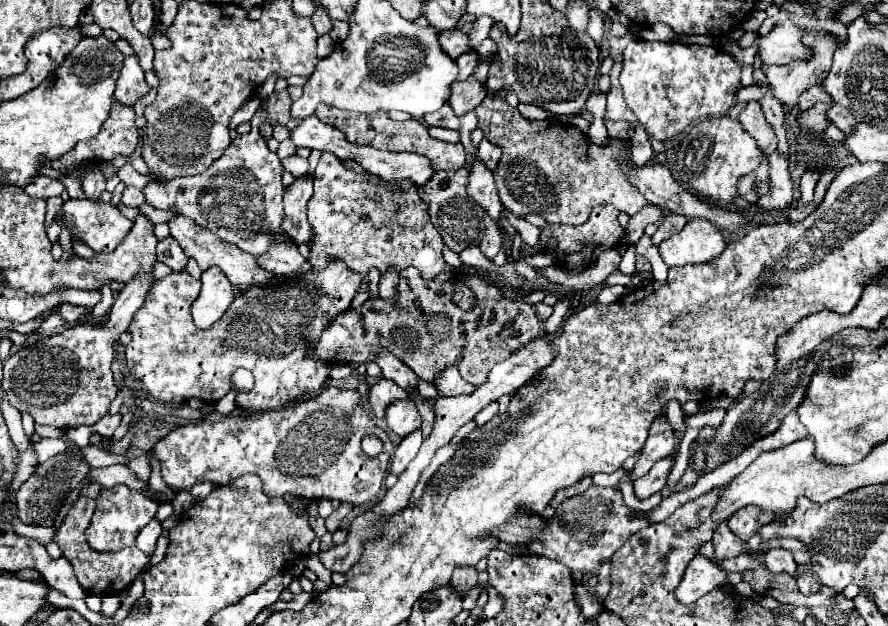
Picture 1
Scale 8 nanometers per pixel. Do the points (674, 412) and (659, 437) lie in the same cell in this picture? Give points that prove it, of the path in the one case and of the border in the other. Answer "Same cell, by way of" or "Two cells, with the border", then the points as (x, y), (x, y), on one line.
Two cells, with the border (664, 416), (668, 417), (670, 424), (675, 429), (679, 430), (681, 433)

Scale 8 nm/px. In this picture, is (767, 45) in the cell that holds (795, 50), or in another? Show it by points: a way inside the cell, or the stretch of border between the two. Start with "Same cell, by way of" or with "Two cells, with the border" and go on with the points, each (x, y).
Same cell, by way of (781, 49)

